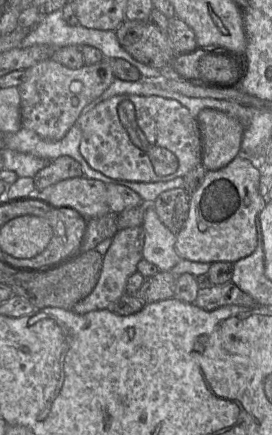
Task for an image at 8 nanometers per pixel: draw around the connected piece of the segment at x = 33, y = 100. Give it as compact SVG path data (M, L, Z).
M51 59L38 62L25 70L25 78L17 87L20 95L21 127L35 132L41 138L49 141L62 139L69 129L76 124L85 106L99 97L115 80L109 59L104 59L94 65L84 65L72 70Z

